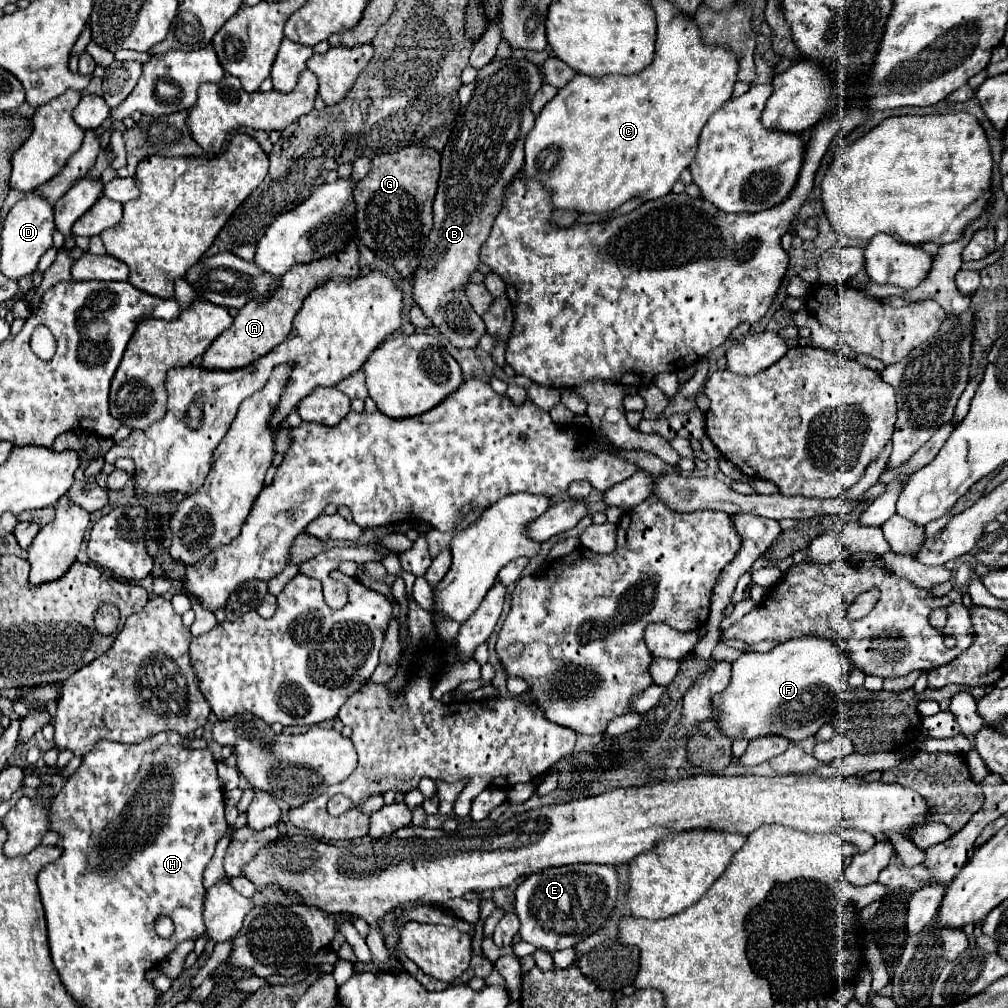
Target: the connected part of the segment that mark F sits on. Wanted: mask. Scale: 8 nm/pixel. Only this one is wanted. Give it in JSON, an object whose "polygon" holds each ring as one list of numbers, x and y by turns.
{"polygon":[[800,637,790,639,786,643,778,643,768,653,742,653,732,663,732,681,724,693,714,697,718,711,718,721,722,731,732,737,756,739,764,735,782,735,790,741,812,737,824,723,830,721,836,701,840,701,840,693,848,687,848,679,852,673,852,663,848,655,836,645,836,641,828,641,826,637]]}

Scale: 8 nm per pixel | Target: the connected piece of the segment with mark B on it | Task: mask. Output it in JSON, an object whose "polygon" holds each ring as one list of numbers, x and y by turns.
{"polygon":[[508,57,508,59,494,59,490,61,488,65,484,65,480,71,478,71,478,77,470,83,470,85,462,85,460,91,458,91,458,97,460,97,460,115,456,119,456,129,452,131,450,135,450,141,446,143,444,151,442,151,442,175,440,175,440,185,438,185,438,193,436,193,436,201,434,201,434,229,430,233,430,243,425,243,419,254,420,262,414,271,414,299,416,303,420,305,420,309,432,319,432,323,450,339,452,345,456,347,476,347,480,337,486,333,486,325,484,321,476,315,476,311,472,309,468,297,466,297,466,285,470,283,470,275,474,271,478,271,478,265,480,265,480,247,482,243,488,239,490,235,490,229,492,229,492,223,496,219,496,215,500,213,502,209,502,197,504,197,504,189,510,185,510,181,522,171,522,165,524,165,524,139,528,135,528,131,534,127,534,113,530,111,530,101,534,97,534,93,542,87,544,83,544,73,540,73,540,65,528,61,528,59,514,59,514,57]]}

